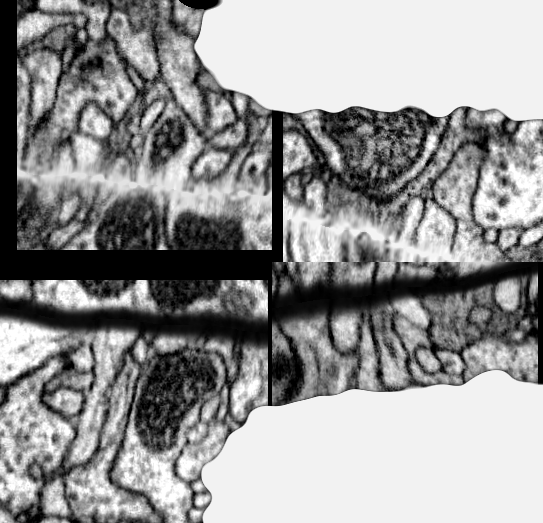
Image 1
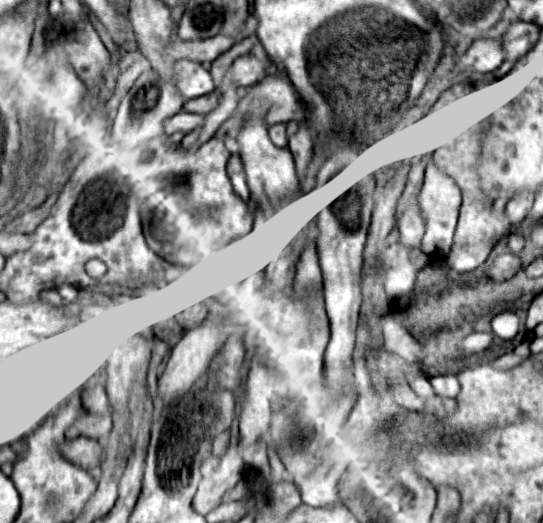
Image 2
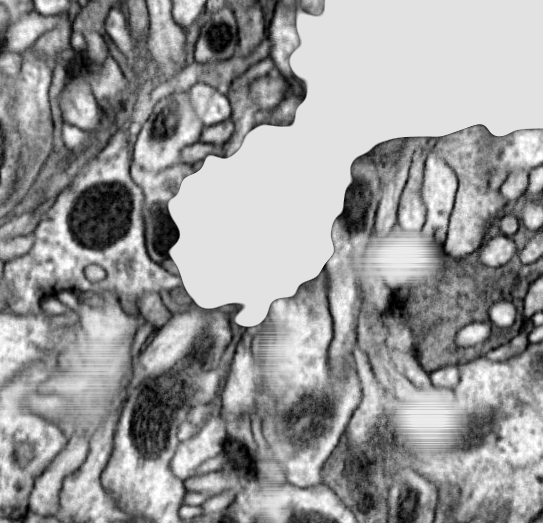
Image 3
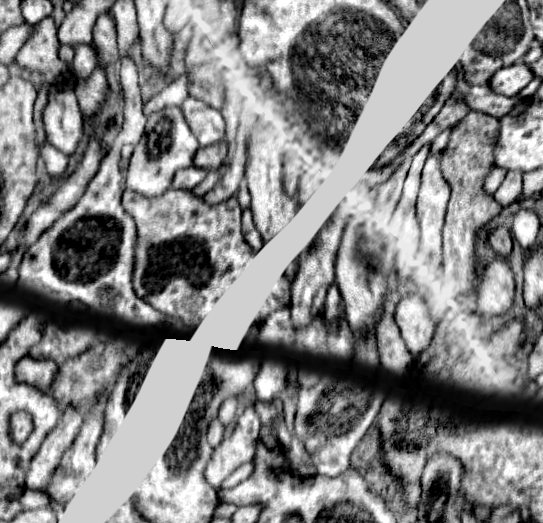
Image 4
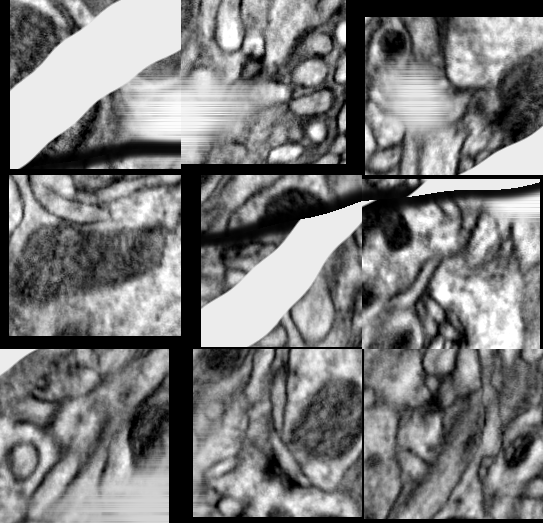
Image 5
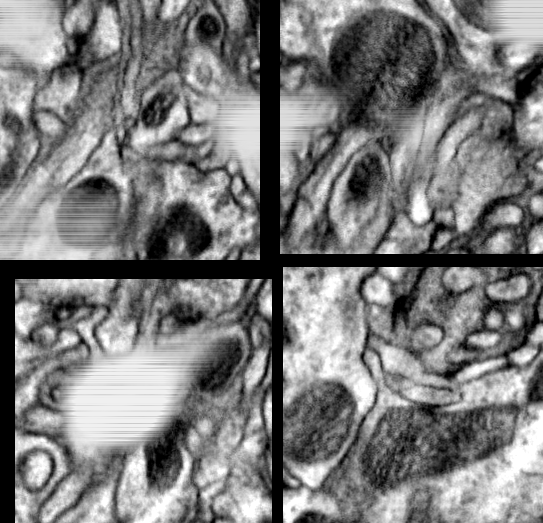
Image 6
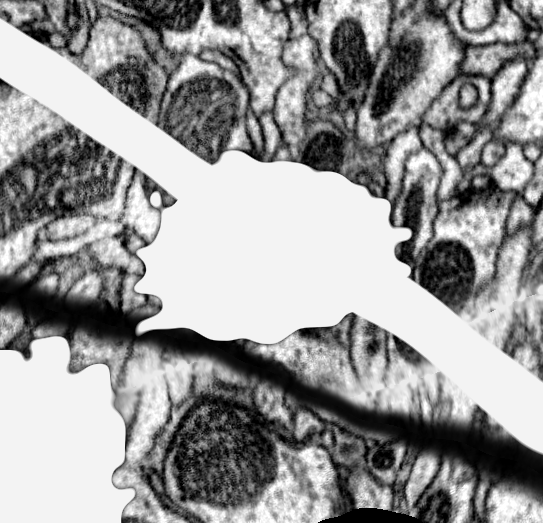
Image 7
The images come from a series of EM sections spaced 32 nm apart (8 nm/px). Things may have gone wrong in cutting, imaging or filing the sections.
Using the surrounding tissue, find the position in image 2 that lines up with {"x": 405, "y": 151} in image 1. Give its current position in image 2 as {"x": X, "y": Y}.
{"x": 391, "y": 100}

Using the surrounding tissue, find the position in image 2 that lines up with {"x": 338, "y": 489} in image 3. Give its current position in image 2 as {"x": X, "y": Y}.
{"x": 351, "y": 505}

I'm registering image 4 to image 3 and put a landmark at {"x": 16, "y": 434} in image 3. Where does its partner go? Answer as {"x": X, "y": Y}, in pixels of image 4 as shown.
{"x": 12, "y": 406}

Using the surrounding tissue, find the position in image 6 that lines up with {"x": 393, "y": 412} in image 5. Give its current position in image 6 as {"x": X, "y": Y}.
{"x": 31, "y": 73}

